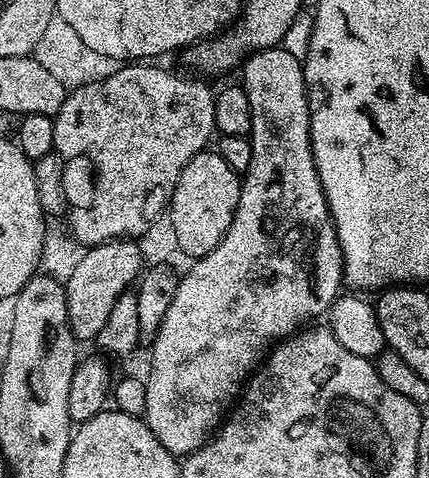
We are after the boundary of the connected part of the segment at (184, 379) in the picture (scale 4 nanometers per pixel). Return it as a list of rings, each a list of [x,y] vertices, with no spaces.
[[[277,47],[264,49],[261,53],[253,53],[243,62],[243,69],[242,88],[246,91],[246,99],[250,99],[250,111],[252,112],[250,115],[252,154],[250,155],[250,167],[247,173],[243,174],[240,183],[238,207],[234,211],[234,219],[230,223],[222,243],[218,243],[218,247],[214,247],[214,251],[210,251],[204,257],[195,258],[189,264],[192,266],[189,267],[188,274],[185,272],[181,276],[178,291],[174,291],[174,299],[170,303],[170,308],[166,310],[166,319],[162,319],[162,327],[158,327],[156,340],[150,345],[152,366],[149,367],[148,373],[146,372],[148,386],[146,387],[146,411],[143,420],[148,422],[150,431],[154,431],[158,443],[162,443],[162,447],[166,447],[166,451],[173,453],[178,459],[183,459],[189,453],[202,448],[205,441],[209,440],[210,434],[217,428],[218,422],[229,412],[230,405],[227,405],[227,401],[235,402],[237,400],[242,386],[252,376],[261,358],[284,338],[291,337],[301,327],[315,322],[312,321],[315,317],[323,318],[337,297],[341,296],[340,285],[345,284],[344,256],[338,243],[336,224],[332,222],[332,213],[328,210],[326,195],[322,183],[318,179],[318,171],[312,154],[312,144],[310,143],[310,115],[312,112],[308,106],[308,92],[306,91],[302,61],[294,58],[284,48]]]

